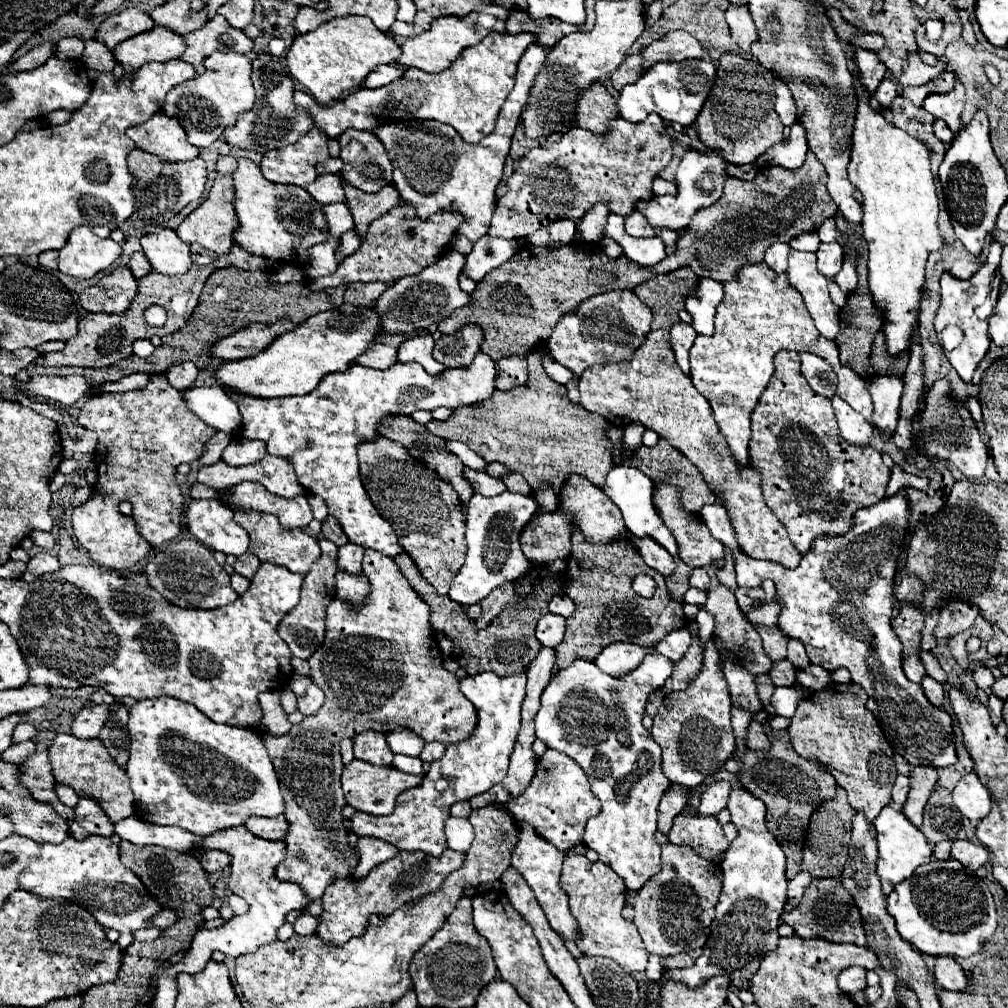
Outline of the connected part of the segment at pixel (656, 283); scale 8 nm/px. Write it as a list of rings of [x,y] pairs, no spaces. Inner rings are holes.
[[[688,266],[656,276],[634,288],[634,294],[652,310],[652,328],[670,330],[680,322],[678,312],[684,310],[688,294],[698,288],[700,278]]]

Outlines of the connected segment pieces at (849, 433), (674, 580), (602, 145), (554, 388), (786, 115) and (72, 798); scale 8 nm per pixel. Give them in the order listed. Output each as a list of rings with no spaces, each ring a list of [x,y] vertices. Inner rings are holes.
[[[840,396],[832,398],[832,406],[838,418],[842,438],[854,446],[870,446],[870,440],[874,438],[874,426]]]
[[[678,560],[676,572],[670,574],[670,576],[666,578],[668,594],[670,594],[674,600],[678,600],[678,602],[684,602],[684,594],[686,594],[686,590],[690,588],[690,584],[688,584],[690,572],[692,572],[692,568],[686,566],[682,560]]]
[[[648,114],[642,122],[628,122],[624,118],[614,118],[608,124],[608,132],[592,134],[580,126],[570,128],[560,142],[544,144],[528,152],[520,160],[520,170],[514,172],[508,180],[508,192],[498,200],[498,208],[492,218],[490,238],[520,238],[530,236],[534,230],[552,224],[560,218],[580,220],[586,210],[590,210],[596,202],[610,202],[614,214],[628,216],[634,208],[636,200],[654,198],[652,182],[660,170],[664,170],[672,160],[672,140],[664,126],[664,120],[658,114]]]
[[[540,348],[528,354],[526,360],[528,360],[528,382],[524,386],[514,386],[512,390],[506,390],[506,392],[494,390],[494,394],[488,400],[476,406],[456,408],[452,416],[444,422],[430,420],[426,424],[428,430],[444,440],[464,442],[470,450],[480,454],[486,462],[502,462],[510,470],[520,472],[528,480],[532,490],[540,488],[540,484],[544,482],[548,482],[550,486],[554,486],[554,490],[558,490],[568,474],[582,474],[588,480],[592,480],[596,486],[604,486],[608,470],[614,466],[612,456],[610,456],[612,444],[604,436],[608,422],[600,414],[588,412],[582,404],[570,402],[568,390],[562,384],[548,378],[548,374],[544,372]]]
[[[776,78],[776,112],[784,126],[792,126],[796,122],[796,102],[785,82]]]
[[[56,784],[56,794],[58,794],[58,798],[60,798],[60,802],[62,804],[66,804],[66,806],[70,806],[70,808],[74,808],[76,804],[78,804],[78,796],[74,794],[74,790],[70,788],[70,786],[62,786],[62,784]]]

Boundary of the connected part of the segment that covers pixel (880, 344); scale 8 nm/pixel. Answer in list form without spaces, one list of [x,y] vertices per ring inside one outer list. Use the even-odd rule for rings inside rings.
[[[878,332],[872,346],[872,366],[876,374],[896,374],[902,376],[908,364],[910,352],[904,352],[904,356],[892,356],[886,348],[886,336],[884,332]]]

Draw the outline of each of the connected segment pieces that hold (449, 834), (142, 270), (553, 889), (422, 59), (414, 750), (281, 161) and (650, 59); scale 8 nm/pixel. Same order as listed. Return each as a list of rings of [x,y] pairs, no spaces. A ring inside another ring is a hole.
[[[450,816],[445,822],[445,836],[448,848],[456,852],[466,852],[468,846],[474,842],[474,828],[468,818],[454,818]]]
[[[134,252],[134,254],[132,254],[132,258],[130,258],[130,262],[128,262],[128,268],[132,270],[134,278],[142,278],[142,276],[146,276],[146,274],[152,270],[152,268],[150,268],[150,262],[144,258],[142,252]]]
[[[520,826],[520,842],[518,842],[516,850],[512,852],[512,866],[530,884],[530,888],[536,894],[538,904],[545,910],[547,919],[551,921],[551,925],[557,925],[557,933],[565,933],[566,939],[575,941],[578,923],[570,912],[568,898],[566,898],[564,890],[558,884],[562,871],[562,860],[564,860],[564,854],[560,854],[552,844],[545,840],[538,840],[536,834],[532,834],[532,830],[528,830],[526,826]],[[562,912],[566,912],[565,916]]]
[[[472,12],[464,18],[458,18],[458,16],[442,16],[442,18],[436,18],[432,22],[432,28],[428,32],[422,32],[414,38],[408,38],[400,48],[402,48],[402,56],[398,58],[398,64],[402,66],[416,66],[424,72],[442,72],[446,70],[460,54],[464,48],[472,46],[472,44],[478,44],[478,36],[480,40],[490,32],[486,30],[480,22],[478,22],[480,14],[478,12]]]
[[[394,730],[392,734],[386,736],[390,750],[394,754],[408,754],[408,756],[418,756],[424,748],[424,740],[420,736],[412,734],[410,730]]]
[[[310,128],[304,136],[300,136],[298,142],[264,152],[260,170],[262,176],[270,182],[306,188],[318,176],[314,166],[328,158],[328,136],[320,128]]]
[[[672,30],[664,38],[652,42],[644,50],[644,68],[654,66],[656,62],[680,62],[688,58],[708,58],[708,48],[696,40],[690,32],[686,30]]]

